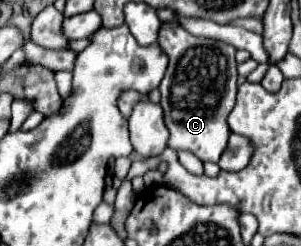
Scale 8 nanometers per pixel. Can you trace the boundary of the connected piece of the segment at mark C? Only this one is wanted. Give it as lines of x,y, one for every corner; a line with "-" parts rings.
176,21
170,23
162,23
160,33
158,33
158,43
162,45
162,49
166,51
166,55
170,57
170,65
166,69
166,75
160,83
160,93
162,93
162,109
164,109
164,121
166,127
170,129
170,149
188,149
194,155
198,155
202,161
212,161
218,163
220,155
224,153
226,145
228,145
228,137
230,137
230,129
228,129
228,113
234,107
236,101
236,59
234,53
236,49
228,43
216,41
216,39
208,39
208,37
194,37
190,33
186,33

